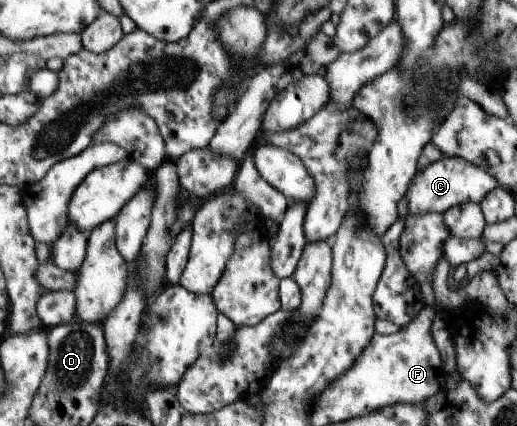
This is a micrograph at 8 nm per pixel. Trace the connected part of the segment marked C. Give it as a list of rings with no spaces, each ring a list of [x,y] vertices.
[[[444,158],[428,164],[424,170],[416,170],[412,180],[404,192],[408,214],[418,216],[426,212],[443,213],[451,206],[460,206],[464,203],[479,204],[479,202],[494,188],[498,182],[481,168],[462,160],[462,158]]]

